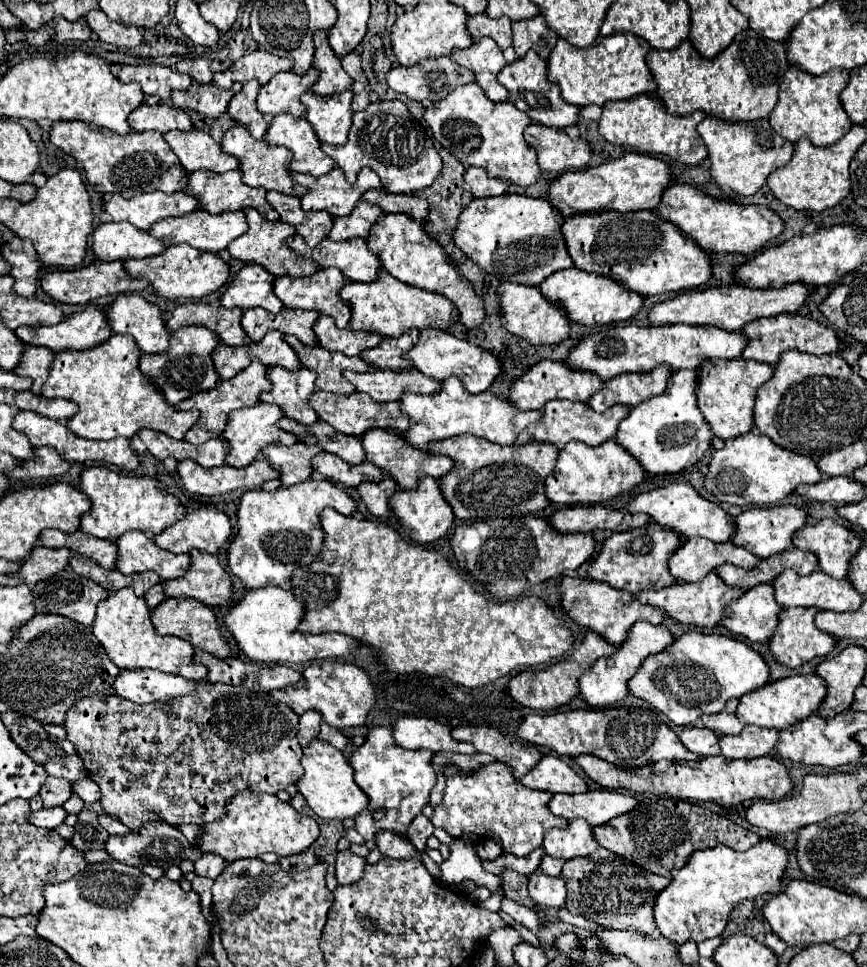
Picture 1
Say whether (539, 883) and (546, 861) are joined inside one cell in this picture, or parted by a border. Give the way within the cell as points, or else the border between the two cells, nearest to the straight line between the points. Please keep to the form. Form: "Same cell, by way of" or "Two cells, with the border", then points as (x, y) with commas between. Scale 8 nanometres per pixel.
Two cells, with the border (538, 871), (541, 871), (543, 874), (548, 874), (552, 877), (561, 876)

